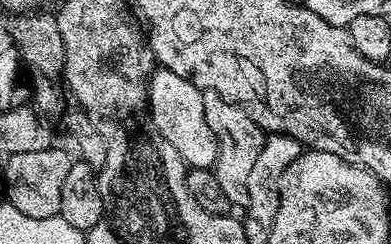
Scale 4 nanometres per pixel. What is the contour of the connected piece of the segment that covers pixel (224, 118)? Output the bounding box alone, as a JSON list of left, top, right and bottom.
[205,92,266,205]

